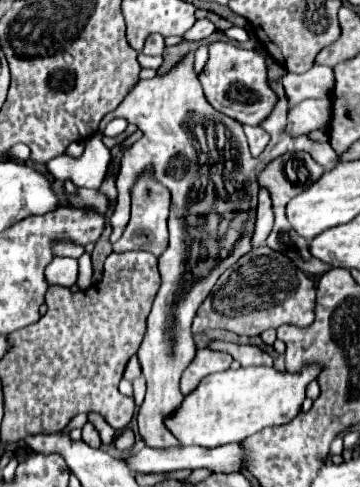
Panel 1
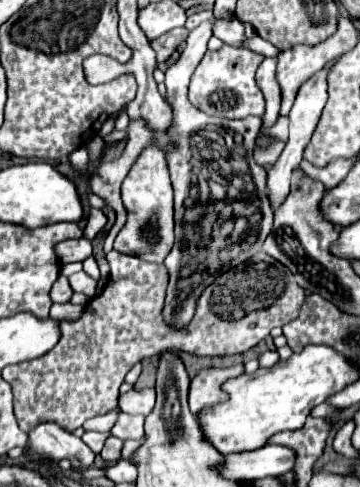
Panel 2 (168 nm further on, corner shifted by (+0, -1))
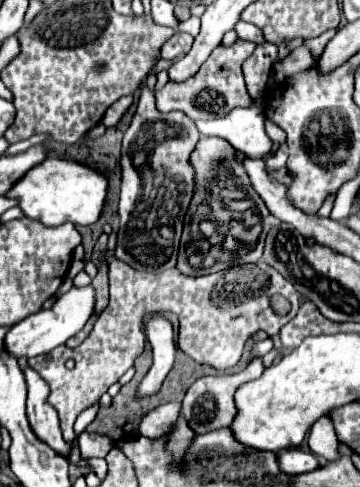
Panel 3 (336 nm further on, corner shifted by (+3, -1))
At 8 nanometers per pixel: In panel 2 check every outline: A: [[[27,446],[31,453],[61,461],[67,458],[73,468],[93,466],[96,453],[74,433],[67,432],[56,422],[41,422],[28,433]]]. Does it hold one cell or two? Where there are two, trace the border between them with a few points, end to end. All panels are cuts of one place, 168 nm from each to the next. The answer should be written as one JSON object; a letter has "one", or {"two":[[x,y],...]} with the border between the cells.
{"A":"one"}

